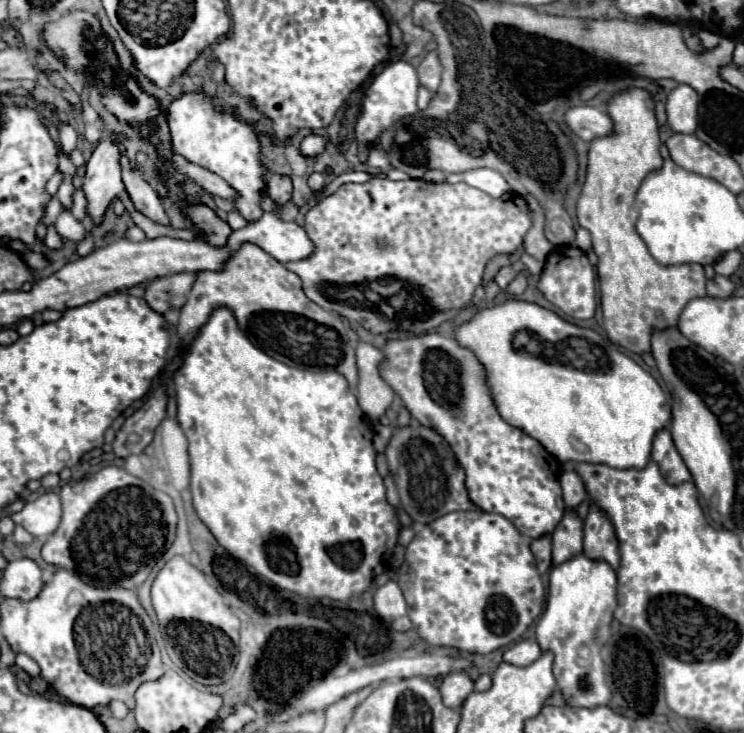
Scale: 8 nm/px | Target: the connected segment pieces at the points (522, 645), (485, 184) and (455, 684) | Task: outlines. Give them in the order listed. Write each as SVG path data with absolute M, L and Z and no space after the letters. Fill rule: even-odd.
M523 639L503 653L503 661L517 665L517 667L527 667L533 661L537 661L539 657L541 657L541 649L535 639Z
M473 169L473 171L465 171L459 175L461 181L489 193L491 197L501 197L503 193L509 191L509 183L503 179L501 173L493 171L493 169Z
M449 673L439 687L443 703L449 709L459 709L471 691L473 691L473 681L465 673Z

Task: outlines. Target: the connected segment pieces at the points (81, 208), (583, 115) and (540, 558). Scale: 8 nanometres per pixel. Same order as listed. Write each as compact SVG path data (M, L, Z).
M77 189L77 191L75 191L75 195L73 195L73 209L71 209L71 213L73 213L73 217L75 217L75 219L83 221L83 217L85 217L85 205L87 205L85 195L83 195L83 191L81 191L81 189Z
M589 105L571 107L565 111L563 117L567 127L583 141L591 141L595 137L603 137L613 131L611 117L605 111L589 107Z
M543 535L531 541L531 551L537 559L537 569L539 573L545 573L551 569L551 537Z

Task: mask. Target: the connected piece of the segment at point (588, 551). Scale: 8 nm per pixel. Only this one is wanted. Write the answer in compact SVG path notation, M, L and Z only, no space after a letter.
M591 505L583 525L583 555L593 561L607 561L613 569L619 567L619 549L613 525L595 505Z

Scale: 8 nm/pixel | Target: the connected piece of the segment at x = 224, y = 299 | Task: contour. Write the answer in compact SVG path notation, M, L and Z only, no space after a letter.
M243 243L239 251L229 255L229 259L223 263L223 269L219 271L195 273L191 293L179 311L179 349L193 341L199 327L207 323L209 315L219 305L229 307L253 345L263 349L273 359L299 369L337 369L337 373L347 379L349 389L355 389L355 335L349 333L339 315L333 315L307 299L301 287L301 279L257 245Z

